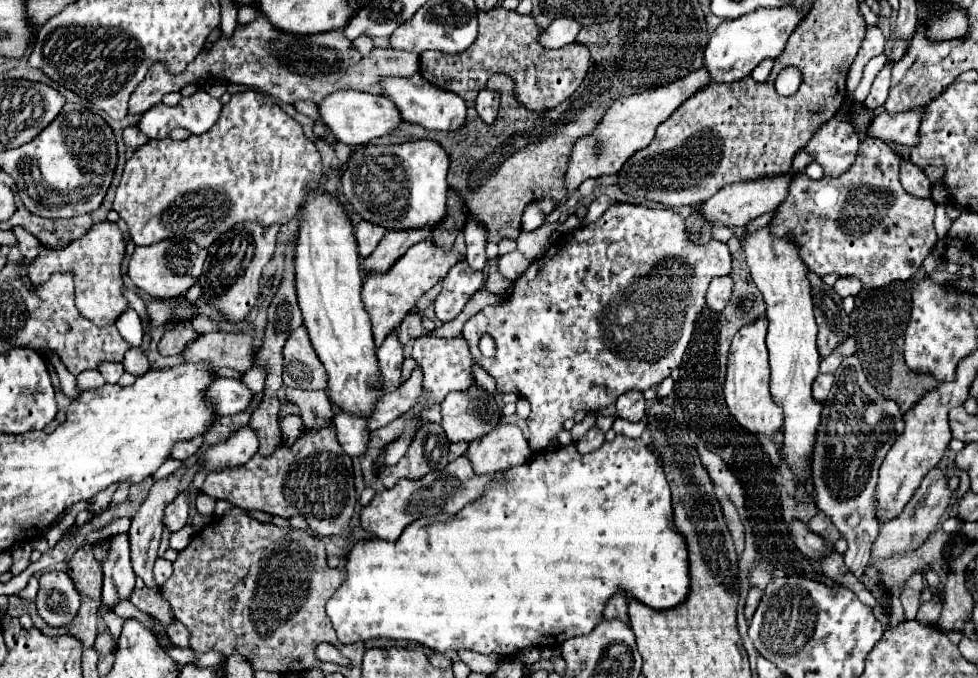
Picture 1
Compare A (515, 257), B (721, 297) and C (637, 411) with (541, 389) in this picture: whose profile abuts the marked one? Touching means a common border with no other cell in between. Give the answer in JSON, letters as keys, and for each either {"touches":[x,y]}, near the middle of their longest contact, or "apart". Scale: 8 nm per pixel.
{"A":{"touches":[523,272]},"B":{"touches":[709,284]},"C":{"touches":[625,393]}}

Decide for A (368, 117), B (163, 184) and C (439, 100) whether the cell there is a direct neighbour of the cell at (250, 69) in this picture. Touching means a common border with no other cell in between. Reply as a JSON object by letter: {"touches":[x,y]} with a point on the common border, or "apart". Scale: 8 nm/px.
{"A":{"touches":[350,89]},"B":{"touches":[265,94]},"C":{"touches":[393,76]}}

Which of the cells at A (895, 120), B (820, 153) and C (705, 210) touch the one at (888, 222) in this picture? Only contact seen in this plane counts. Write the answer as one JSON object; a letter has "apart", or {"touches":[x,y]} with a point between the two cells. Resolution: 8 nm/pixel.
{"A":{"touches":[874,137]},"B":{"touches":[850,165]},"C":{"touches":[787,190]}}

